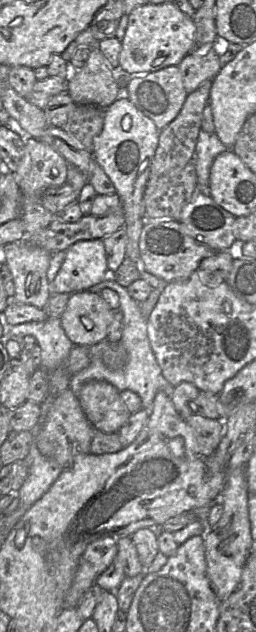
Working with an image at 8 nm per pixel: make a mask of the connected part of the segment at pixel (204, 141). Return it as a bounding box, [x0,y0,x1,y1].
[193,130,228,193]

